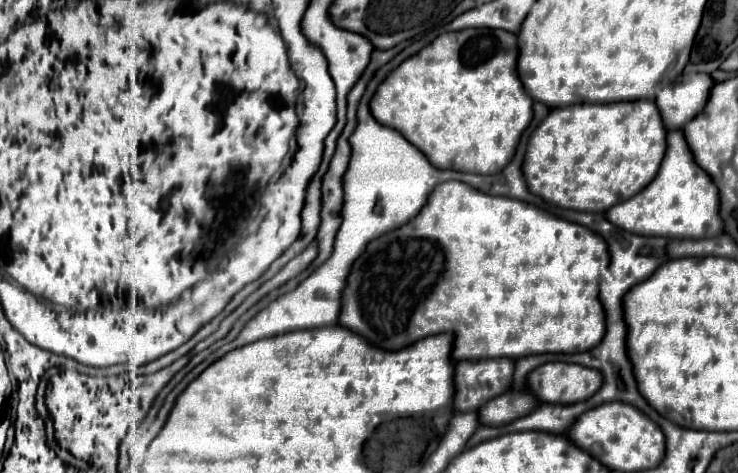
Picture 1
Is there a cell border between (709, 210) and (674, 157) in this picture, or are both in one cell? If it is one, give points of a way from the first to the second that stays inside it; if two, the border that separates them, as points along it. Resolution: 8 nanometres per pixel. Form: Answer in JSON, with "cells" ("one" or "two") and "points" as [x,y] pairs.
{"cells":"one","points":[[694,216],[684,197],[675,189]]}

